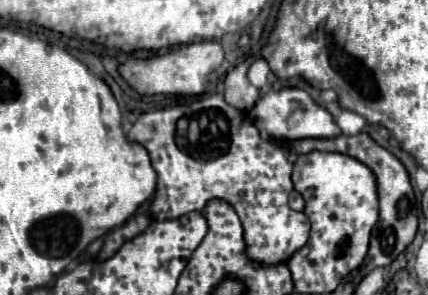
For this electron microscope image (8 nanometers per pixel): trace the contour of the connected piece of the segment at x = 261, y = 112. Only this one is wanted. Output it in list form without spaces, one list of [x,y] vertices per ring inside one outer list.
[[[286,87],[280,91],[266,93],[258,99],[254,109],[250,111],[250,119],[260,129],[264,139],[304,139],[304,137],[336,137],[340,135],[340,127],[336,125],[330,111],[318,105],[304,89]]]

